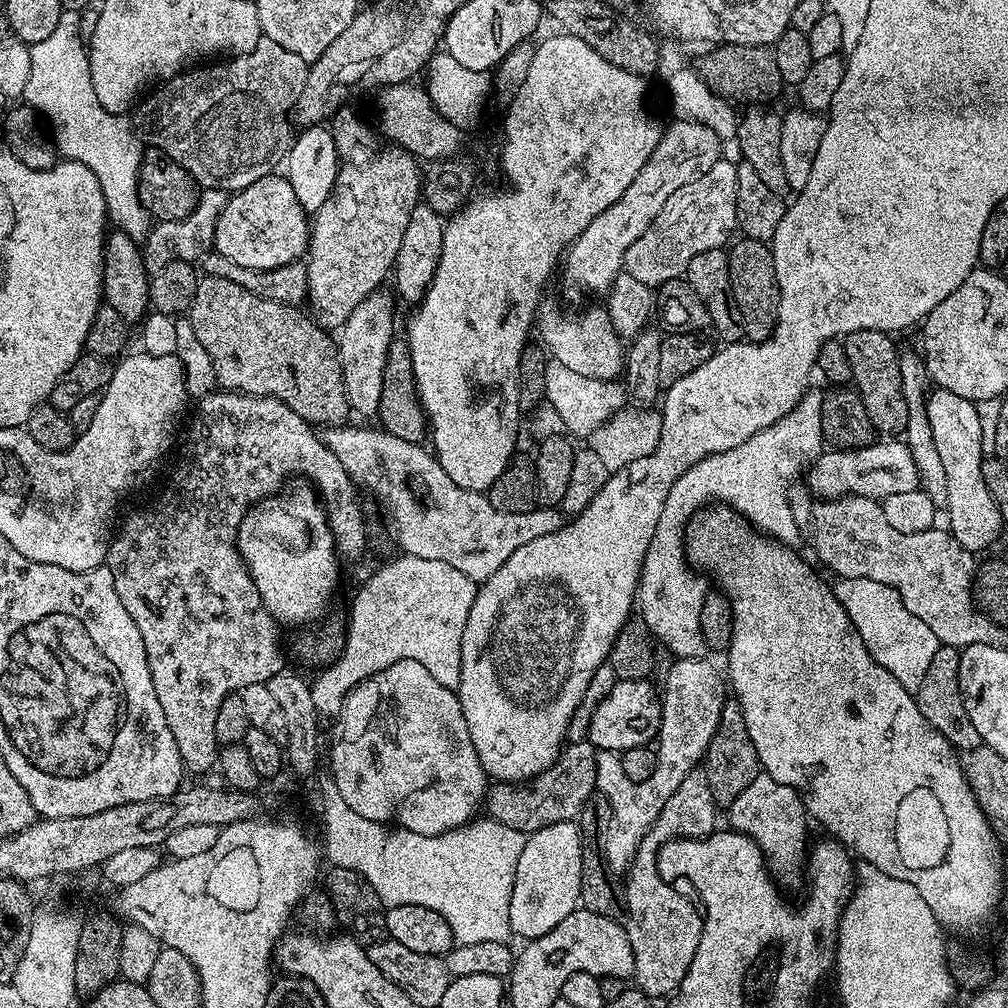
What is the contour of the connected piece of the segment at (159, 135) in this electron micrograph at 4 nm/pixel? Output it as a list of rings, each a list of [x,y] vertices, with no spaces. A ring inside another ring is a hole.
[[[261,35],[258,46],[254,46],[250,54],[207,66],[193,66],[163,81],[153,96],[145,95],[139,101],[134,131],[147,147],[162,150],[181,164],[201,189],[221,188],[227,194],[238,192],[250,186],[250,182],[258,182],[258,178],[269,175],[275,169],[272,167],[287,157],[294,139],[294,128],[288,125],[288,115],[296,103],[301,103],[309,65],[293,51]]]

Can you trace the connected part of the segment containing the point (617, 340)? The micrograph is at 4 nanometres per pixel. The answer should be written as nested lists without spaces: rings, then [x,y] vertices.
[[[544,302],[538,309],[538,332],[539,328],[539,343],[546,349],[547,355],[555,363],[582,374],[582,378],[606,380],[619,377],[625,371],[625,345],[603,307],[590,309],[588,316],[560,316],[558,305]]]

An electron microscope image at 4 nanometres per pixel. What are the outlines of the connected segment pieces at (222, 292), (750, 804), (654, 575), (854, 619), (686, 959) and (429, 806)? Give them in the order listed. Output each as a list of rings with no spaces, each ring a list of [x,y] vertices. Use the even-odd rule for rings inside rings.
[[[201,275],[196,282],[194,302],[186,313],[198,334],[198,342],[214,362],[217,385],[230,392],[245,392],[248,396],[273,396],[281,400],[294,414],[313,426],[340,426],[350,416],[348,399],[344,393],[344,379],[340,369],[340,353],[327,331],[311,315],[300,313],[299,307],[258,298],[238,282],[226,278]]]
[[[761,774],[754,778],[754,782],[750,782],[750,786],[746,786],[746,790],[742,790],[742,794],[738,794],[738,798],[734,798],[732,804],[727,805],[726,812],[728,812],[727,827],[731,831],[750,837],[760,847],[773,877],[792,884],[802,876],[810,851],[810,839],[808,840],[810,817],[804,809],[799,792],[770,778],[767,774]]]
[[[650,544],[640,568],[636,586],[639,619],[646,622],[653,641],[669,648],[676,658],[700,656],[706,645],[702,638],[702,626],[698,617],[702,614],[702,602],[708,597],[710,584],[701,573],[686,563],[684,544]]]
[[[840,578],[835,582],[834,591],[838,602],[842,602],[850,622],[858,630],[874,662],[890,670],[890,674],[902,682],[907,692],[915,694],[922,686],[922,678],[926,678],[926,670],[930,670],[934,654],[942,647],[940,640],[934,638],[926,622],[914,618],[914,614],[906,610],[902,598],[890,586],[882,582],[870,582],[870,578]]]
[[[697,770],[682,778],[682,786],[670,794],[670,802],[662,806],[662,814],[652,823],[652,829],[642,838],[636,856],[626,873],[628,879],[628,896],[626,892],[626,927],[630,950],[634,954],[634,984],[640,991],[653,998],[668,998],[679,988],[682,978],[686,978],[686,970],[690,970],[690,962],[694,962],[694,950],[698,950],[700,935],[704,929],[702,912],[695,903],[691,904],[680,892],[675,892],[673,885],[665,880],[658,867],[660,845],[668,840],[695,840],[701,836],[711,836],[717,831],[716,812],[718,805],[714,802],[714,794],[708,785],[708,774]]]
[[[414,661],[395,662],[380,673],[370,676],[368,680],[362,681],[345,697],[344,705],[339,715],[335,717],[334,723],[336,725],[332,728],[332,749],[329,752],[327,749],[326,760],[328,756],[329,762],[332,763],[330,771],[334,782],[338,786],[338,794],[342,794],[342,802],[346,802],[346,806],[350,806],[350,810],[362,814],[362,818],[370,818],[381,822],[395,822],[414,834],[433,836],[434,834],[449,832],[455,828],[461,828],[462,825],[469,823],[477,815],[476,806],[478,810],[478,805],[483,801],[484,793],[489,788],[489,777],[486,775],[482,764],[478,762],[474,742],[470,742],[470,730],[466,730],[466,718],[462,718],[460,699],[456,697],[453,689],[442,686],[430,674],[430,671],[422,666],[422,663]]]

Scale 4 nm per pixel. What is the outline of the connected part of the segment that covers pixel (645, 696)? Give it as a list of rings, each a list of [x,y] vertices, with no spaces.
[[[616,680],[613,688],[600,700],[588,720],[586,739],[596,750],[621,753],[651,745],[660,735],[661,697],[652,689],[653,681]]]

